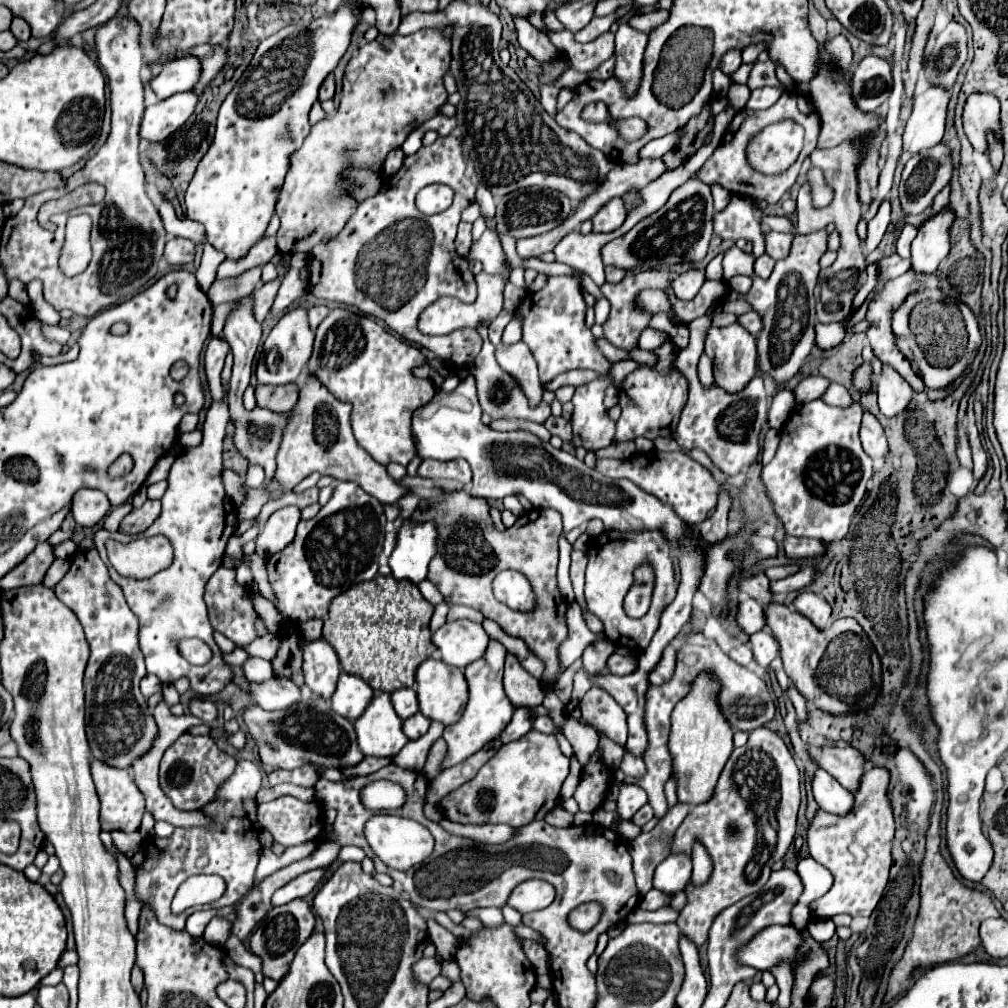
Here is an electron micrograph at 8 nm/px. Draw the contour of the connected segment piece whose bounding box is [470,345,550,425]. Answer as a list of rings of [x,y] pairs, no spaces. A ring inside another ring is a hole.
[[[494,345],[482,347],[482,351],[476,357],[476,361],[474,361],[474,365],[472,365],[470,371],[476,377],[478,399],[480,399],[482,411],[488,413],[492,419],[500,419],[500,417],[522,417],[522,419],[536,421],[536,423],[542,425],[550,417],[550,405],[544,403],[544,401],[536,409],[528,407],[528,399],[524,399],[524,393],[520,391],[520,387],[516,387],[516,381],[512,377],[508,377],[506,371],[498,365],[498,361],[494,357]]]

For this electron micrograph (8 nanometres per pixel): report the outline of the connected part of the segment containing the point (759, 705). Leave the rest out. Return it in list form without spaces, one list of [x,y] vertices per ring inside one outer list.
[[[686,633],[684,637],[684,645],[676,651],[676,671],[670,677],[670,681],[662,683],[662,685],[650,685],[646,691],[646,711],[644,711],[644,727],[648,733],[648,747],[642,755],[644,763],[646,763],[646,773],[642,777],[626,777],[624,783],[634,783],[638,787],[642,787],[648,795],[648,803],[654,807],[656,817],[664,817],[668,805],[666,805],[666,795],[664,795],[664,783],[670,779],[672,770],[672,758],[668,751],[668,735],[670,732],[670,716],[674,709],[674,705],[684,699],[684,695],[688,695],[694,679],[700,673],[712,673],[716,675],[716,679],[720,681],[720,691],[718,691],[718,707],[722,711],[722,715],[726,717],[726,721],[730,723],[730,727],[734,731],[754,731],[758,727],[762,727],[764,723],[768,723],[774,717],[774,701],[768,693],[766,683],[752,673],[750,669],[738,665],[736,661],[732,661],[714,639],[704,637],[702,633]]]

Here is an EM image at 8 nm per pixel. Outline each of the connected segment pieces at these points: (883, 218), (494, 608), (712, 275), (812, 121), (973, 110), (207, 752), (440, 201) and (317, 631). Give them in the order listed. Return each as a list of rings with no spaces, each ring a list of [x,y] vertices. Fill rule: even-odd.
[[[882,201],[876,217],[868,221],[868,235],[866,235],[866,243],[864,243],[868,253],[872,253],[878,247],[878,243],[884,237],[888,225],[890,225],[890,203]]]
[[[446,491],[428,499],[428,509],[416,509],[412,513],[412,523],[432,521],[438,529],[436,555],[430,563],[428,579],[438,587],[446,605],[466,605],[482,611],[486,619],[500,623],[508,635],[520,635],[528,647],[544,661],[546,671],[542,681],[548,683],[552,675],[560,671],[558,647],[566,639],[566,601],[556,583],[556,567],[559,561],[558,537],[562,533],[562,519],[556,509],[532,509],[518,517],[518,521],[506,529],[496,531],[490,519],[490,505],[486,499],[472,497],[466,491]],[[514,569],[520,571],[534,595],[534,613],[522,613],[508,609],[504,603],[496,601],[492,595],[492,581],[500,571]]]
[[[722,253],[718,257],[714,257],[708,267],[706,267],[706,279],[708,281],[720,281],[722,279]]]
[[[788,91],[788,95],[782,95],[770,109],[764,111],[738,111],[732,119],[732,123],[728,125],[724,139],[720,141],[720,145],[716,147],[716,151],[710,155],[710,159],[692,175],[696,179],[700,179],[706,185],[720,185],[726,191],[730,191],[732,195],[740,195],[740,197],[750,197],[750,199],[762,199],[766,203],[778,203],[780,197],[796,183],[796,177],[800,173],[802,161],[816,149],[816,139],[820,133],[820,117],[816,113],[804,115],[798,111],[796,105],[796,95]],[[782,119],[794,119],[796,123],[800,123],[806,129],[806,139],[804,139],[804,149],[800,153],[800,159],[784,173],[784,175],[776,175],[776,177],[766,177],[766,175],[756,175],[756,171],[752,171],[748,167],[748,161],[744,159],[744,143],[748,143],[748,139],[752,139],[750,135],[756,135],[756,131],[760,131],[760,127],[768,125],[768,123],[776,123]]]
[[[972,93],[966,99],[964,113],[964,131],[974,145],[974,149],[984,153],[984,131],[996,127],[1000,131],[1000,103],[990,93]]]
[[[190,733],[180,735],[164,753],[160,763],[160,787],[164,795],[184,811],[202,809],[204,803],[212,803],[218,799],[220,785],[234,773],[236,761],[218,749],[210,735],[194,737]]]
[[[424,187],[416,195],[416,205],[424,215],[442,213],[452,205],[452,197],[450,187]]]
[[[311,619],[299,624],[301,634],[308,640],[316,640],[322,636],[323,620]]]

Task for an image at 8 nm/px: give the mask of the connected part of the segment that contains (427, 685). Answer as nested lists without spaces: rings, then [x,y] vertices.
[[[426,659],[418,671],[416,671],[416,683],[414,683],[416,695],[418,695],[418,707],[420,713],[424,713],[432,721],[440,721],[444,725],[452,725],[460,719],[464,703],[468,701],[468,687],[464,673],[456,667],[444,665],[444,661],[438,659]]]

